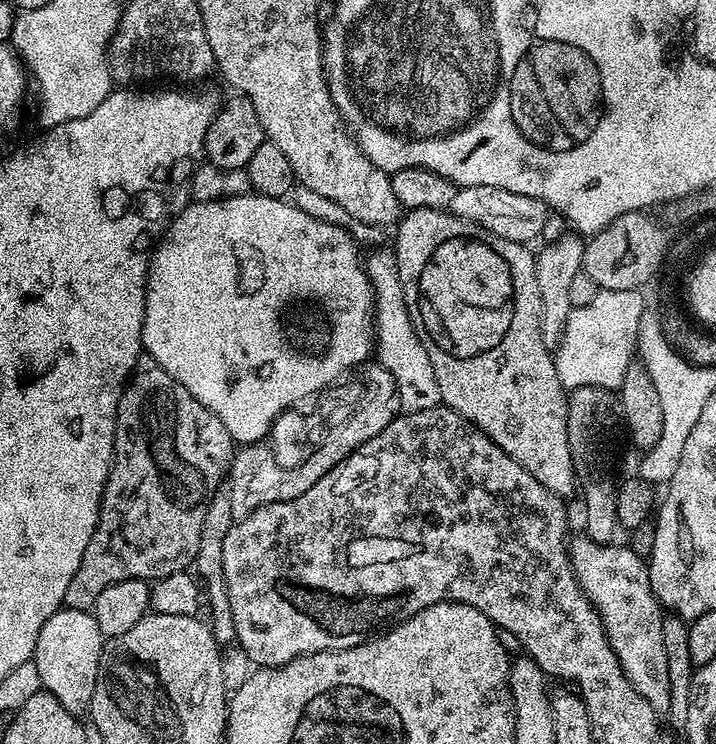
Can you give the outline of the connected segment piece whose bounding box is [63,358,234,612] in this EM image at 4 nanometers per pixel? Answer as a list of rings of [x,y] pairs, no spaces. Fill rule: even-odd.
[[[141,358],[136,361],[136,369],[128,377],[128,383],[124,386],[124,393],[118,402],[116,411],[116,437],[114,438],[114,450],[112,451],[112,469],[108,471],[108,480],[104,483],[104,493],[100,499],[100,517],[96,523],[94,534],[90,538],[90,546],[86,546],[86,554],[82,554],[82,562],[70,578],[70,586],[66,586],[63,607],[73,608],[87,612],[96,605],[98,594],[106,590],[114,582],[123,580],[147,580],[155,582],[164,576],[169,576],[175,572],[185,571],[195,561],[198,554],[198,538],[202,538],[202,518],[206,518],[208,501],[213,492],[225,483],[226,477],[232,466],[234,455],[234,441],[232,436],[222,426],[222,422],[206,406],[202,406],[166,370],[157,360],[151,358]]]

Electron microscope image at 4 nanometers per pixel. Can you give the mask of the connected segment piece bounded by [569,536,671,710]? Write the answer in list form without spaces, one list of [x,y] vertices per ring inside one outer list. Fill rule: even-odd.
[[[580,536],[574,540],[575,538],[569,543],[569,556],[572,568],[575,570],[576,580],[586,593],[588,600],[596,608],[596,612],[603,622],[607,640],[622,666],[626,678],[634,686],[634,690],[638,690],[638,694],[642,694],[642,698],[646,698],[646,702],[650,702],[652,708],[667,709],[671,690],[670,682],[667,680],[666,651],[663,645],[666,632],[665,629],[662,629],[659,603],[649,586],[648,567],[645,559],[634,548],[626,544],[625,546],[618,546],[616,542],[600,544],[587,536]]]

